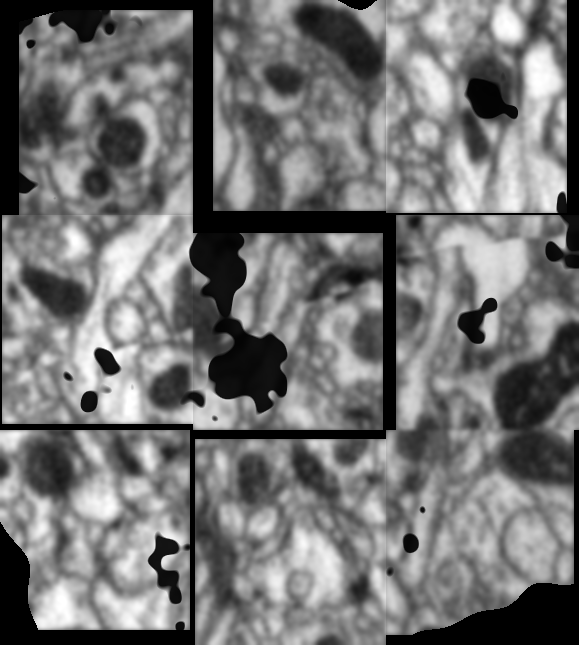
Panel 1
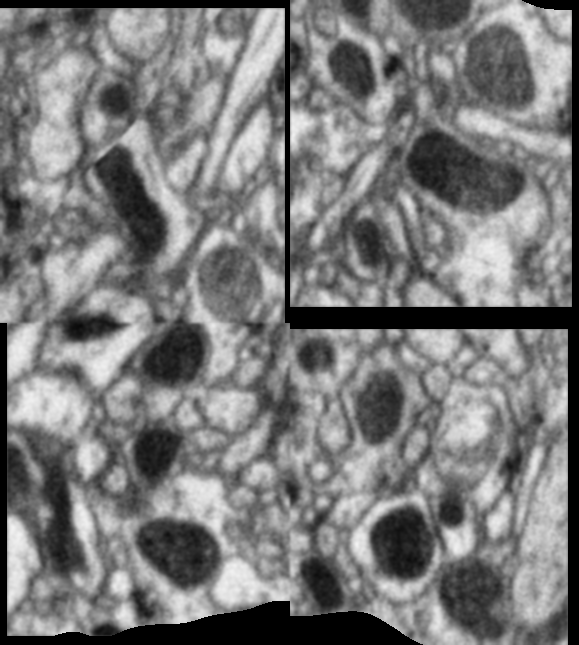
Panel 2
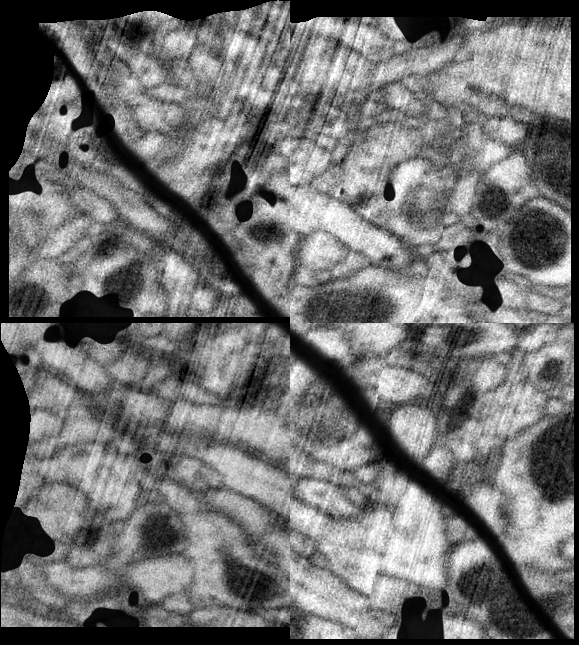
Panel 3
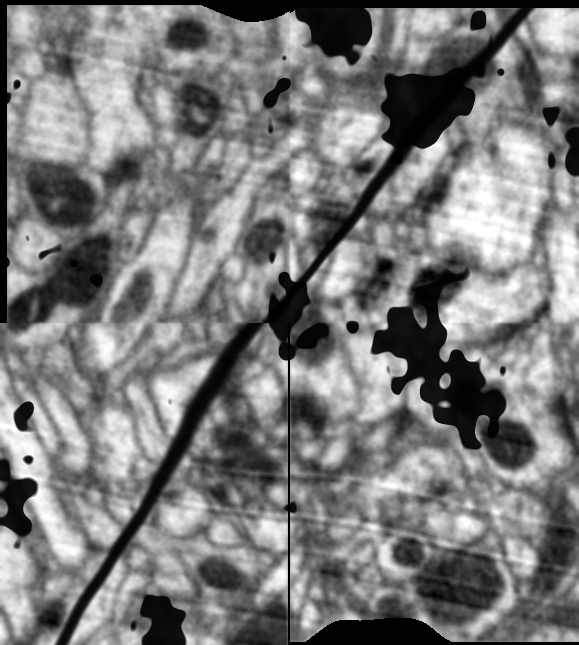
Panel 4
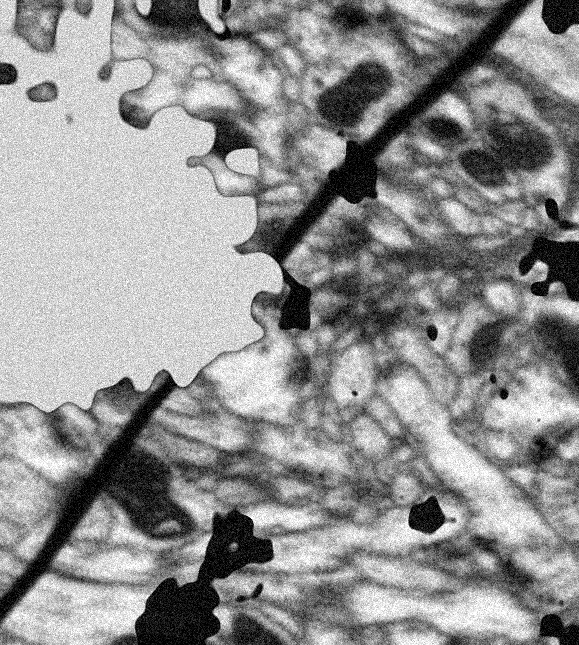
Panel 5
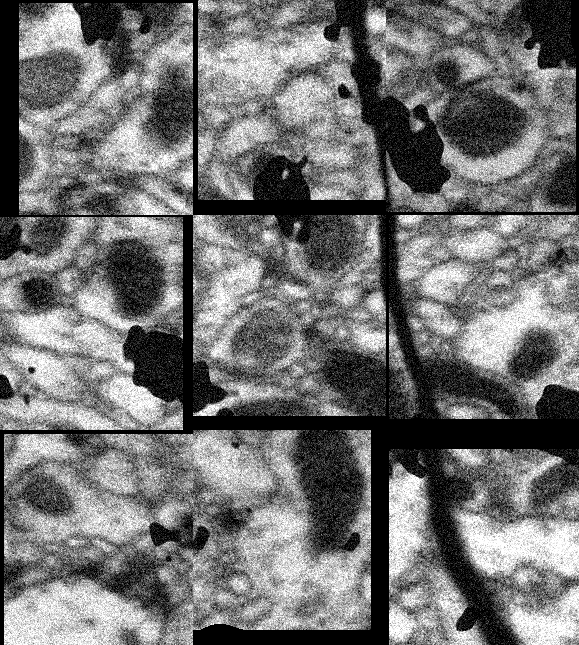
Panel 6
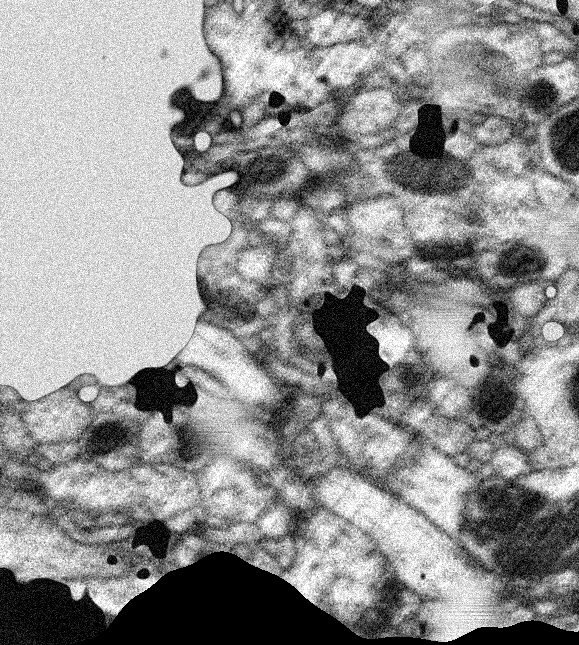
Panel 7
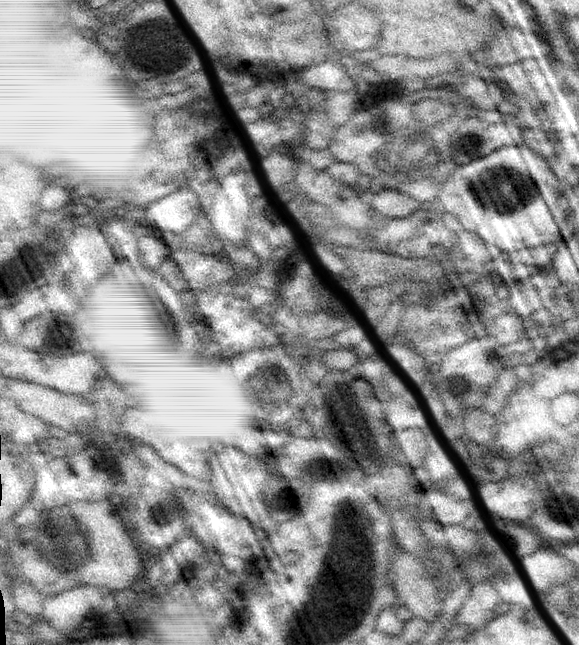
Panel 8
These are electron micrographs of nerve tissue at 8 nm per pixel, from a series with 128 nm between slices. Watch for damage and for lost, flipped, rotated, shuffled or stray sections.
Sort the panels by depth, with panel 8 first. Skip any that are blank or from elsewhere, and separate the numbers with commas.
8, 6, 2, 7, 3, 1, 5, 4

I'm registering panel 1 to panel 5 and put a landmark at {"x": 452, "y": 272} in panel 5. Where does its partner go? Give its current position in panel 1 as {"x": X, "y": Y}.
{"x": 242, "y": 142}

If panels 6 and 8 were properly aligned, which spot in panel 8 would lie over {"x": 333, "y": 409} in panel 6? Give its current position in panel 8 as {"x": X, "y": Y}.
{"x": 343, "y": 473}

